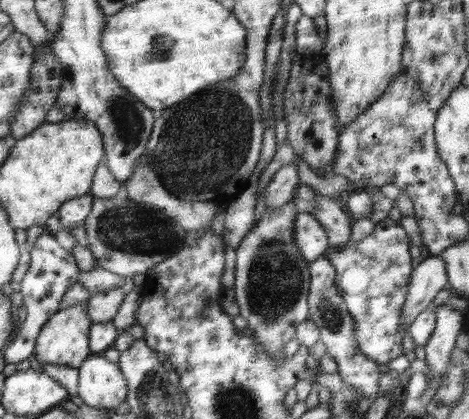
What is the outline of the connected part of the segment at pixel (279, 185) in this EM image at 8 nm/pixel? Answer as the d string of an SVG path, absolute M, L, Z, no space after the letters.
M293 163L286 164L275 176L265 190L265 206L269 209L281 209L283 205L293 199L295 188L300 183L298 168Z

